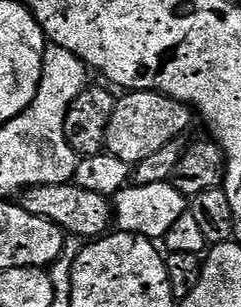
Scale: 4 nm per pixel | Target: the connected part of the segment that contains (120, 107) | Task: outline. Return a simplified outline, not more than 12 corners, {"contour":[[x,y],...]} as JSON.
{"contour":[[125,92],[108,155],[134,166],[181,138],[190,109],[158,92]]}

